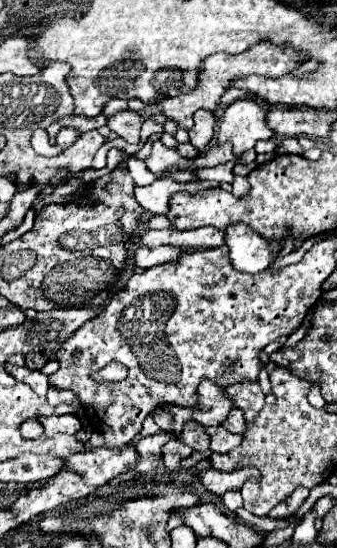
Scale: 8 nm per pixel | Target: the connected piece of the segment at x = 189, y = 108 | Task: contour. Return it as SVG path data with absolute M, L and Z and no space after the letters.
M260 41L256 45L252 45L250 49L238 53L238 55L224 55L224 53L216 53L210 55L208 59L202 61L200 65L200 73L198 73L198 85L184 95L178 97L166 97L162 101L158 101L158 105L164 109L164 115L168 119L174 119L180 127L184 129L192 129L192 115L198 109L208 109L214 111L220 97L226 93L226 89L230 89L230 83L234 79L246 77L246 75L262 75L262 77L282 77L288 75L290 71L294 71L302 61L306 61L308 57L304 53L296 53L290 45L274 45L270 41Z

